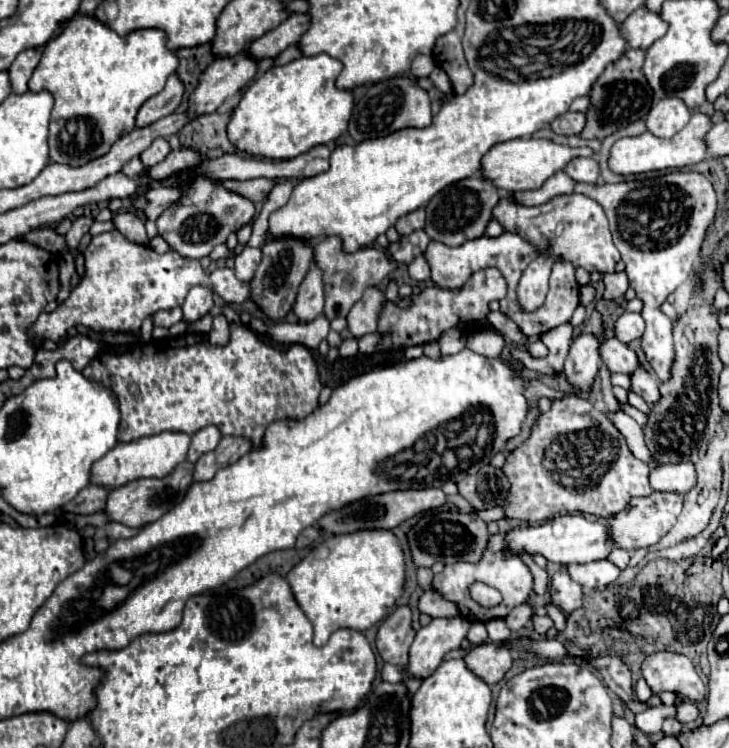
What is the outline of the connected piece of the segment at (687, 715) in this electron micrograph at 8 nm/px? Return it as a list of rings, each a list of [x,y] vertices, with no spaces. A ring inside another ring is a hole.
[[[682,702],[680,706],[678,706],[678,716],[676,716],[676,720],[678,722],[682,722],[682,724],[688,724],[688,722],[694,722],[698,718],[698,708],[692,704],[692,702]]]

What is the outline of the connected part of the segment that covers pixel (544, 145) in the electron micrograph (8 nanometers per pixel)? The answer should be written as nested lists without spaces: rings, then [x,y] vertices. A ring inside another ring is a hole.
[[[516,138],[508,142],[500,142],[488,150],[482,158],[482,176],[490,180],[496,188],[508,192],[522,192],[522,190],[536,190],[540,188],[552,174],[564,170],[572,158],[588,158],[592,156],[590,148],[570,148],[556,144],[552,140],[536,140],[536,138]]]

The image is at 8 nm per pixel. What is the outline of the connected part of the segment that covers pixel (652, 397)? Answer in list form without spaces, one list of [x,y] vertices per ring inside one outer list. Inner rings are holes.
[[[638,368],[632,374],[632,390],[642,396],[650,406],[654,406],[660,400],[660,390],[658,390],[658,380],[644,368]]]

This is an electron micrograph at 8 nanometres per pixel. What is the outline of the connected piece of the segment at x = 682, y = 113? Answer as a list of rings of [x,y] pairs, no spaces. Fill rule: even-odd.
[[[662,98],[652,106],[646,118],[646,126],[658,138],[672,138],[688,124],[688,120],[690,120],[690,110],[688,106],[684,106],[684,100]]]

